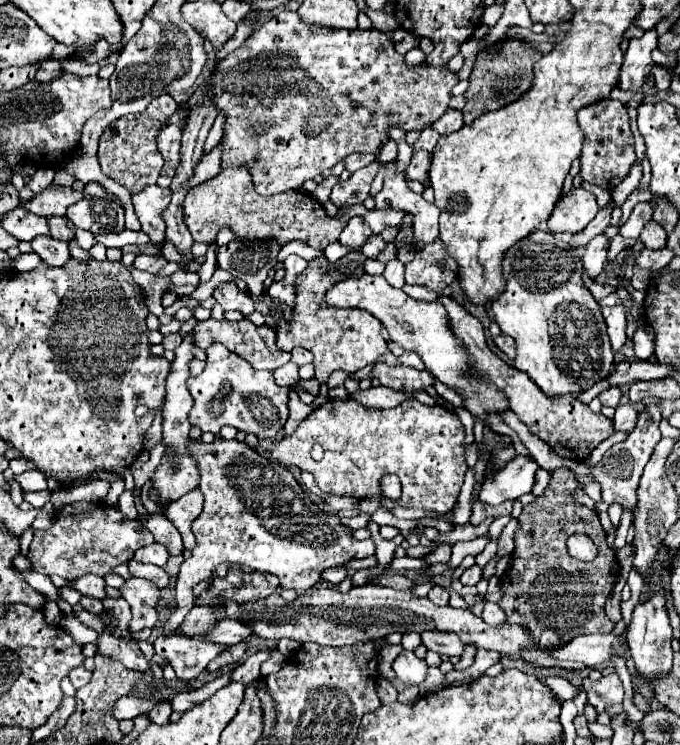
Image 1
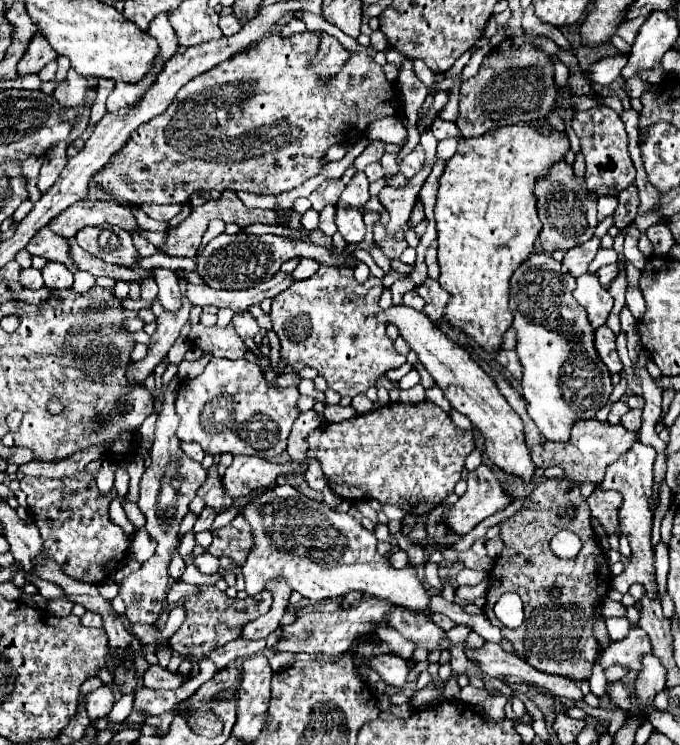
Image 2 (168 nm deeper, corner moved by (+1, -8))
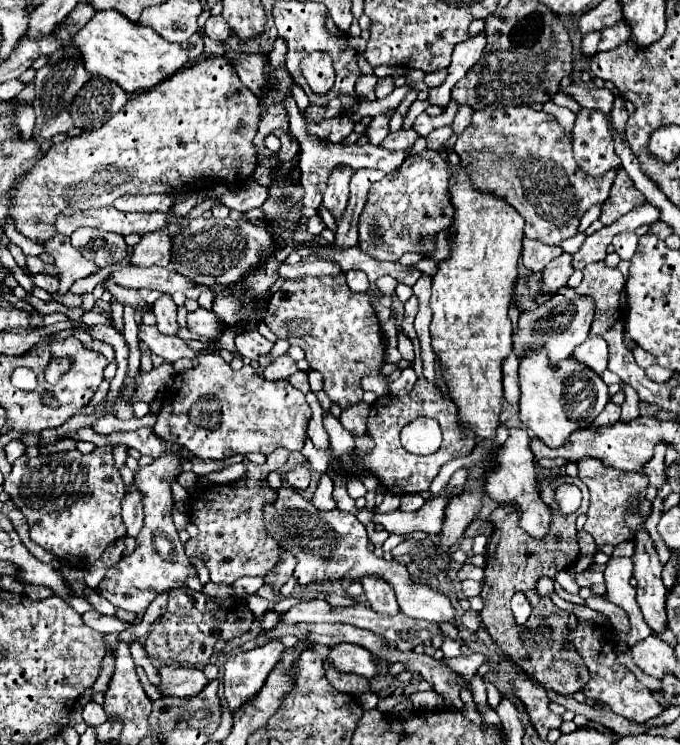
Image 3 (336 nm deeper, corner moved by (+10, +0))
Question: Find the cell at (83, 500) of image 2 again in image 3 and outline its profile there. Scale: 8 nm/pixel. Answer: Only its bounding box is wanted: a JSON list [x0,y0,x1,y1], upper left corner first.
[3,445,125,569]

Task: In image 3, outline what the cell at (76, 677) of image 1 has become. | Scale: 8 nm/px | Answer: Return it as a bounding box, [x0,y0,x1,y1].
[83,701,107,727]

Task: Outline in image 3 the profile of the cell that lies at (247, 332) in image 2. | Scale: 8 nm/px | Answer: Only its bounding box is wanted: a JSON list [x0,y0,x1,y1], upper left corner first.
[235,327,273,359]

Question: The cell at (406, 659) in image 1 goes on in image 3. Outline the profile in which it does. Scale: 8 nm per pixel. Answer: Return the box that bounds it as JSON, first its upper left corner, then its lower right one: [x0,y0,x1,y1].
[329,643,379,679]

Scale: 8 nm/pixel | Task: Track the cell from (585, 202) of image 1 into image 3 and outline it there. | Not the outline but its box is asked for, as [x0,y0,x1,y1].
[453,105,617,245]

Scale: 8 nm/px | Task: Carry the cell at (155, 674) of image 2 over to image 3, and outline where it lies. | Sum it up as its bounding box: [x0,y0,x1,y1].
[155,665,207,697]

